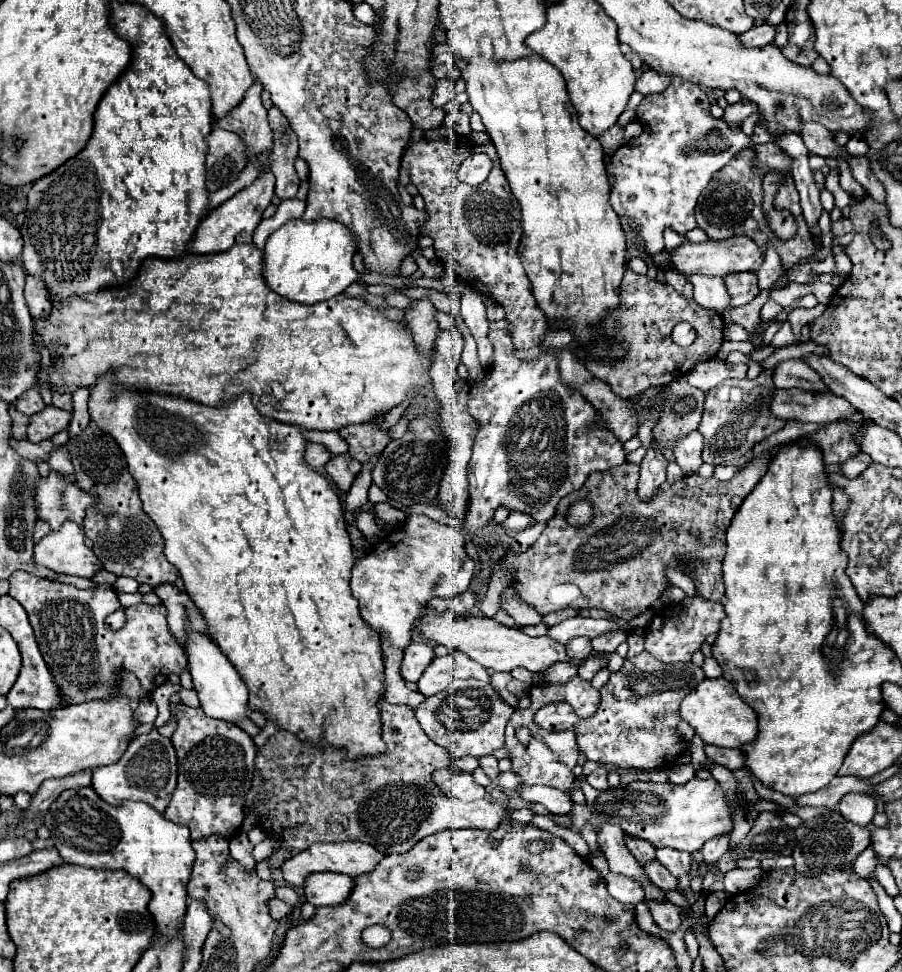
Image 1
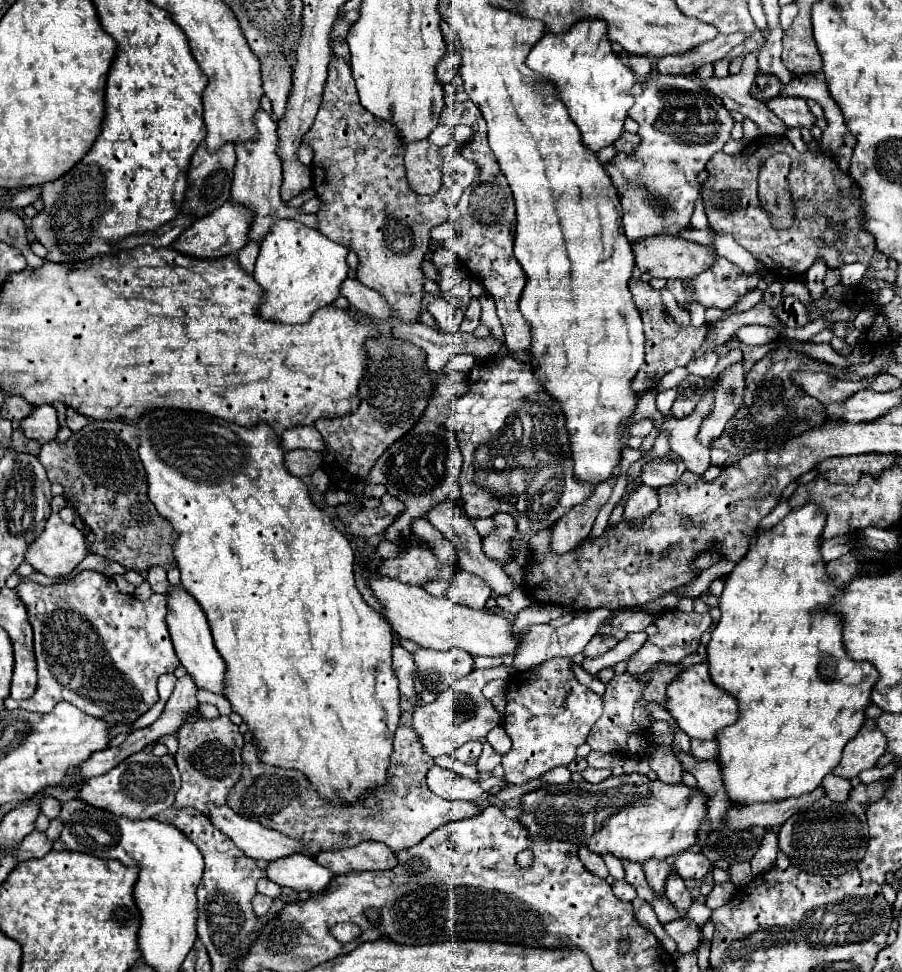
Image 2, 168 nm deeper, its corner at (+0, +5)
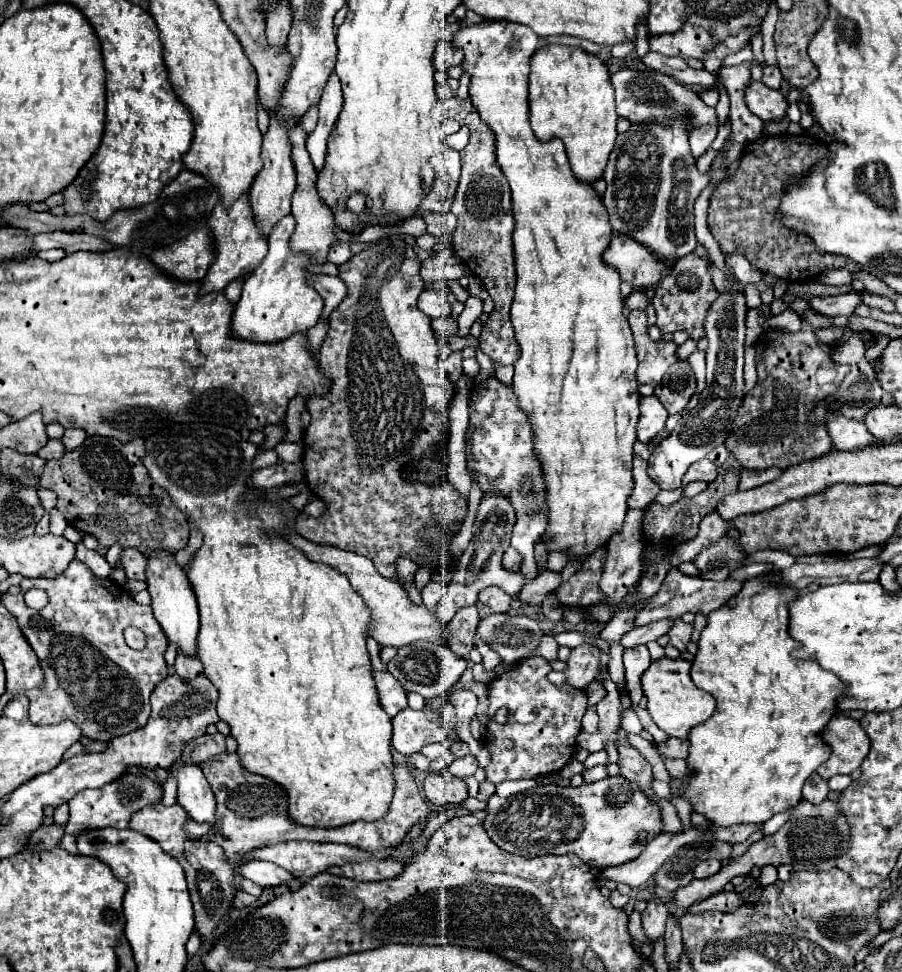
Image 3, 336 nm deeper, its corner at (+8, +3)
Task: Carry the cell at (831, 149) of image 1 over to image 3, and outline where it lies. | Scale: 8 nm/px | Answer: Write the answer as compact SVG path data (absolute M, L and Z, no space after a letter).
M753 79L745 89L745 105L751 113L755 113L763 121L783 119L787 113L785 97L779 91L769 89L765 83Z

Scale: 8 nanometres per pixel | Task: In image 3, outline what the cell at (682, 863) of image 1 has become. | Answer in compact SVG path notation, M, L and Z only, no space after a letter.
M715 859L703 861L703 863L699 863L699 865L695 867L695 879L711 877L711 875L715 875L719 869L721 869L721 861L715 861Z

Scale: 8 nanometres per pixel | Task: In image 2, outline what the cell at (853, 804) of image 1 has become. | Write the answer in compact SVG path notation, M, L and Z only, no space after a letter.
M829 773L825 779L823 779L823 787L827 791L827 797L837 801L837 803L847 803L849 801L849 793L851 793L851 783L849 779L841 779L833 773Z

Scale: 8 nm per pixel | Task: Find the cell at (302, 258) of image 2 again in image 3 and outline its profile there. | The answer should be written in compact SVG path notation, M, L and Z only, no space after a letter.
M291 215L283 217L275 225L269 237L269 253L263 259L263 263L245 281L241 299L235 305L233 337L273 343L273 341L285 341L295 333L305 333L317 323L323 311L323 299L315 289L307 287L305 283L307 271L303 265L311 263L309 257L297 255L289 249L289 237L293 229L295 229L295 219Z

